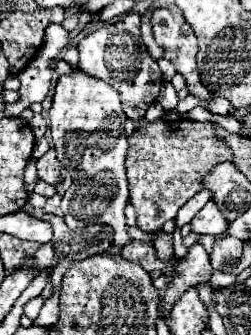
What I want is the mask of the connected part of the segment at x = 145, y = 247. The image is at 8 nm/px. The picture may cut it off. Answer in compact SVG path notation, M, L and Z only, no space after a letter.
M133 240L129 244L125 244L125 248L121 250L125 254L125 258L131 258L131 262L137 262L141 266L145 266L145 270L165 270L167 266L171 266L169 262L161 262L155 254L155 248L151 242L143 242L143 240Z

